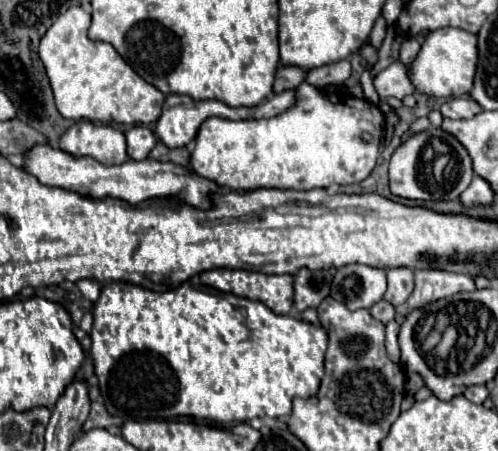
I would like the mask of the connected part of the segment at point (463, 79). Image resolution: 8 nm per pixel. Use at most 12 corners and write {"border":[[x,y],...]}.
{"border":[[427,35],[409,75],[419,93],[473,89],[477,35]]}

